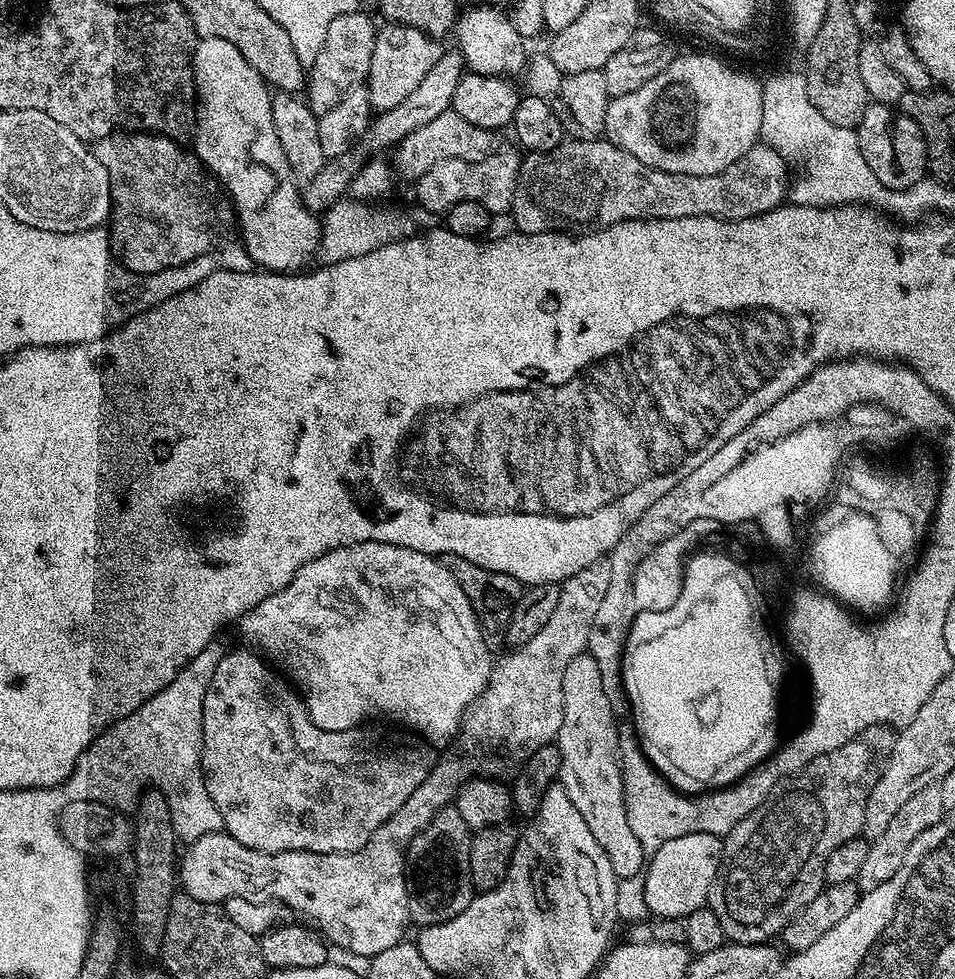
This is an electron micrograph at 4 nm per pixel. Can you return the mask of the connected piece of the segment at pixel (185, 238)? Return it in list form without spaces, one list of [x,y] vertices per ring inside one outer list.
[[[133,132],[131,134],[113,134],[105,140],[97,140],[94,144],[94,151],[98,162],[106,166],[106,174],[110,174],[110,190],[112,191],[112,214],[110,217],[110,247],[115,259],[123,264],[129,272],[137,272],[139,276],[149,276],[155,272],[165,272],[171,268],[177,268],[183,264],[189,264],[191,260],[197,260],[200,256],[205,256],[211,252],[219,253],[220,249],[228,247],[238,236],[238,221],[236,219],[236,209],[232,207],[232,201],[228,199],[228,194],[221,186],[219,180],[207,171],[199,158],[191,151],[188,152],[177,141],[157,136],[151,132]]]

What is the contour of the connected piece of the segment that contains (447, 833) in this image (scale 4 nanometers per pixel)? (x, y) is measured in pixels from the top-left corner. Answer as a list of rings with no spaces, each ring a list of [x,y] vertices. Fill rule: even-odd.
[[[455,806],[434,814],[434,818],[410,842],[404,861],[404,880],[408,883],[408,918],[413,925],[429,928],[466,910],[474,898],[470,878],[470,846],[473,829],[462,822]]]

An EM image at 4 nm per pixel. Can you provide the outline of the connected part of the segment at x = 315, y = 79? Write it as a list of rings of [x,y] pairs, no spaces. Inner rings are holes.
[[[364,10],[347,12],[330,22],[330,30],[326,30],[326,42],[322,42],[322,50],[318,50],[318,58],[314,58],[306,76],[306,103],[315,116],[319,118],[326,114],[326,110],[334,110],[334,106],[338,106],[338,102],[342,102],[350,90],[365,83],[377,31],[377,25],[372,25],[371,18]]]

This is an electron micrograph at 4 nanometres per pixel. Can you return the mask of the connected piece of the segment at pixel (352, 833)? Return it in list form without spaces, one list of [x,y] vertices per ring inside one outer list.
[[[239,646],[233,650],[225,651],[222,662],[214,669],[214,678],[206,690],[206,702],[202,702],[202,754],[200,765],[204,771],[206,790],[218,806],[218,814],[222,814],[223,831],[233,836],[242,846],[250,846],[259,852],[320,852],[322,854],[346,854],[357,852],[391,816],[426,782],[426,774],[434,770],[438,759],[438,752],[423,736],[413,734],[408,730],[396,730],[388,736],[388,740],[380,732],[367,732],[367,727],[361,726],[350,730],[318,730],[310,718],[308,708],[304,705],[304,697],[296,691],[295,687],[265,657],[259,652],[247,647]]]

